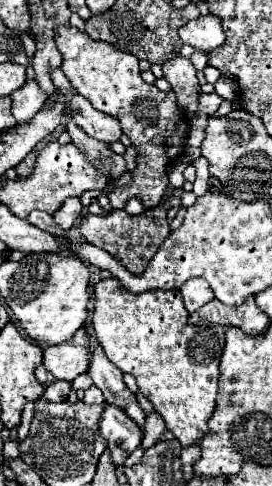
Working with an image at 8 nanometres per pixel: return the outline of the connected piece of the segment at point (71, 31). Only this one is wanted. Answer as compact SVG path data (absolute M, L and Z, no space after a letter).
M58 27L56 45L64 57L62 71L72 87L98 111L116 117L122 133L128 135L130 143L138 151L136 169L132 171L134 179L126 187L118 187L110 193L112 207L124 209L132 197L140 199L144 209L156 207L168 189L168 165L184 153L186 135L190 129L188 117L176 105L176 95L172 91L160 91L158 87L148 85L140 77L138 59L134 55L114 49L110 43L94 41L76 27Z

